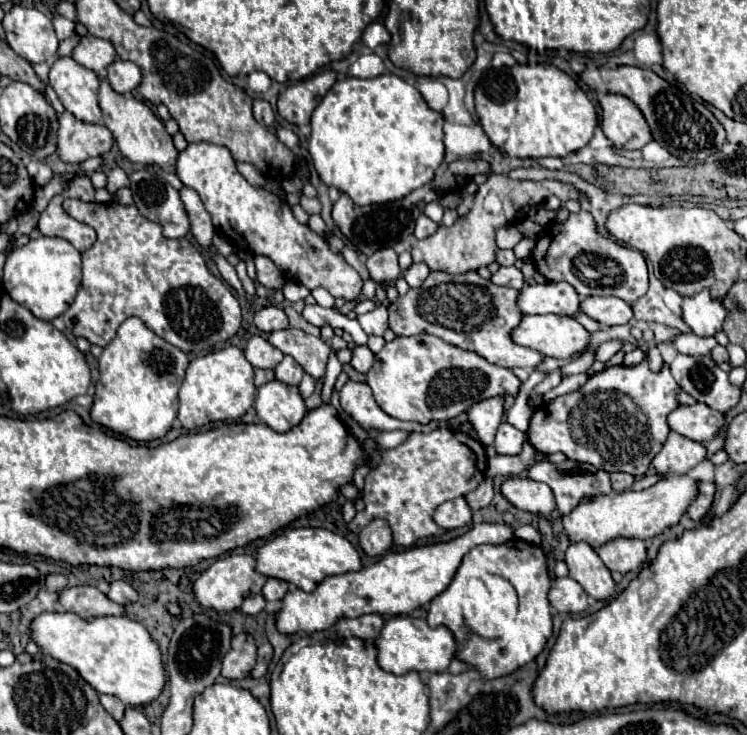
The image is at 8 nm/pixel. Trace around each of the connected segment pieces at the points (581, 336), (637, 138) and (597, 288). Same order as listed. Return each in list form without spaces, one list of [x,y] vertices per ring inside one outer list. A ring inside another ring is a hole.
[[[523,316],[519,326],[513,328],[511,340],[541,352],[543,356],[567,360],[587,348],[589,332],[571,316]]]
[[[603,94],[603,134],[621,150],[637,150],[653,140],[649,124],[641,110],[627,96]]]
[[[587,210],[569,214],[565,222],[553,222],[545,228],[545,232],[537,238],[531,258],[541,276],[551,282],[569,282],[581,298],[615,296],[633,304],[647,292],[647,264],[643,254],[599,234],[595,220]]]

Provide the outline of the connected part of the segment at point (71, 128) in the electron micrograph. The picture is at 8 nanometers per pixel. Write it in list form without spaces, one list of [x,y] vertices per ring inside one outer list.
[[[71,112],[59,116],[59,158],[63,162],[83,162],[93,156],[109,152],[113,146],[113,134],[103,124],[87,124],[77,120]]]

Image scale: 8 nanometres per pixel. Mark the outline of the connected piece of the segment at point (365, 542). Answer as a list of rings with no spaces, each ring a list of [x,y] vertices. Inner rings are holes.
[[[373,520],[359,532],[359,544],[369,556],[383,556],[391,546],[391,528],[385,520]]]

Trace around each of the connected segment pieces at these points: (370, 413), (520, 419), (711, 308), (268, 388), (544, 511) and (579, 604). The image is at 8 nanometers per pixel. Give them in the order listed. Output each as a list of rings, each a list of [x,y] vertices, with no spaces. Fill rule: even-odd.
[[[347,380],[347,384],[341,388],[341,406],[343,410],[357,420],[363,428],[379,428],[379,430],[409,430],[409,432],[431,432],[441,426],[449,426],[449,422],[437,422],[431,420],[427,424],[419,422],[401,422],[391,416],[387,416],[379,404],[373,398],[373,392],[367,382],[355,382]]]
[[[533,370],[533,372],[529,374],[529,378],[521,384],[521,390],[519,390],[517,396],[515,396],[513,406],[507,410],[507,422],[509,422],[511,426],[515,426],[517,430],[521,430],[521,432],[527,432],[529,420],[531,420],[531,414],[533,414],[533,410],[531,410],[529,404],[527,404],[529,394],[531,394],[533,386],[537,386],[543,378],[545,378],[545,374]]]
[[[709,292],[683,298],[683,320],[697,336],[715,336],[727,316],[721,300],[711,300]]]
[[[277,378],[263,384],[257,390],[255,408],[257,408],[259,420],[271,426],[275,432],[291,430],[307,414],[305,400],[299,392],[299,386],[283,384]]]
[[[521,476],[509,478],[503,482],[501,492],[513,506],[533,514],[549,516],[557,508],[551,488],[531,478],[521,478]]]
[[[557,578],[549,592],[549,602],[557,612],[579,614],[587,610],[587,594],[573,578]]]

